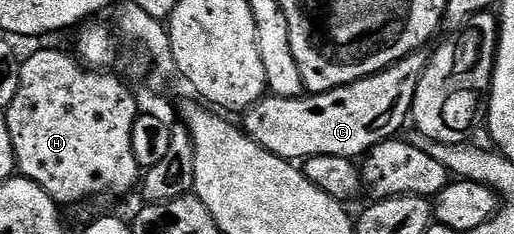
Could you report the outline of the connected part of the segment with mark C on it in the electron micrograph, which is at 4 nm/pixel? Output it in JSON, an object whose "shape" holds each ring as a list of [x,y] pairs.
{"shape":[[[421,48],[371,77],[362,77],[327,93],[301,97],[267,95],[245,110],[244,131],[256,144],[286,161],[302,163],[316,155],[361,158],[380,143],[401,134],[398,132],[411,116],[416,87],[428,62],[430,53]]]}

